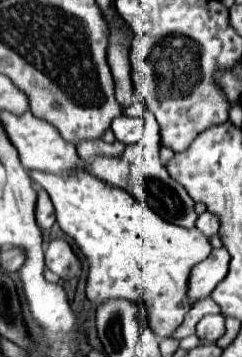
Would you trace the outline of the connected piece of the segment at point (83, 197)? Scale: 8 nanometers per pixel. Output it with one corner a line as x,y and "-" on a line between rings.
32,171
30,175
38,187
48,191
56,209
56,221
60,223
62,231
78,243
78,247
82,249
82,253
86,255
90,263
90,273
88,273
88,283
86,283
88,299
94,303
102,303
114,297
124,297
124,299
144,303
148,307
150,323
158,339
170,337
176,331
176,327
184,321
184,315
196,303
196,299
188,297
188,279
190,279
192,267
212,253
210,239
202,235
196,227
182,229
172,223
166,223
148,205
134,199
128,191
108,187
106,183
96,181
94,177
82,171
70,175
68,179
62,179
58,175
46,175
40,171

